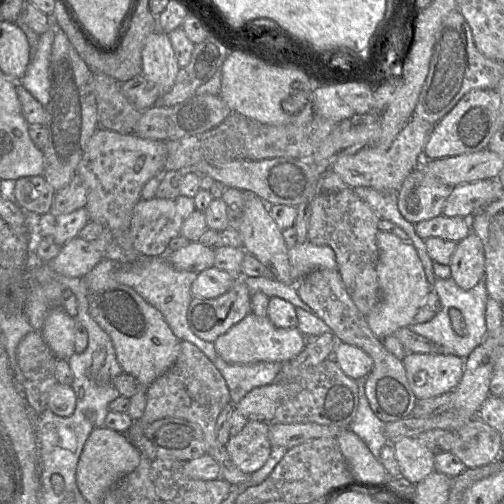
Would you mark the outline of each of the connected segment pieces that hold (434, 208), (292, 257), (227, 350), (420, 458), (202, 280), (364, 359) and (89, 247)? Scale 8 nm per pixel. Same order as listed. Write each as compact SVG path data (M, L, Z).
M417 167L397 192L398 209L413 224L437 217L442 214L451 189Z
M297 243L288 249L288 257L294 283L316 269L337 269L335 252L326 245Z
M252 312L239 323L219 336L214 342L219 357L231 364L250 364L255 362L285 363L296 357L306 345L307 338L297 327L282 329L274 326L268 317L260 317Z
M403 437L393 444L402 477L417 484L435 471L436 454L418 437Z
M215 267L198 273L191 285L191 293L195 298L212 299L226 293L234 284L237 277L227 271Z
M337 342L332 358L354 380L368 376L373 368L373 360L365 351L343 342Z
M76 236L66 242L59 254L50 262L51 268L67 277L84 277L103 258L96 248L96 240L86 241Z

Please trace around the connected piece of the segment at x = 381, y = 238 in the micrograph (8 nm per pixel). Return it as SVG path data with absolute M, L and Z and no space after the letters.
M381 230L376 234L376 241L379 250L376 272L380 301L366 316L366 319L373 334L379 339L384 339L387 336L392 336L398 329L412 325L414 317L424 305L432 288L411 242Z

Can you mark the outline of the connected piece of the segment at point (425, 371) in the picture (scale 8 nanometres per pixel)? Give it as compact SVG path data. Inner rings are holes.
M409 352L402 362L409 385L418 400L453 391L465 371L465 359L452 354Z

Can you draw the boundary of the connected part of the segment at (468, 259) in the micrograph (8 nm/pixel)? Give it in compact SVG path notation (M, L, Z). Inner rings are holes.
M473 232L456 243L449 267L451 278L463 290L474 288L485 275L485 255L481 239Z

